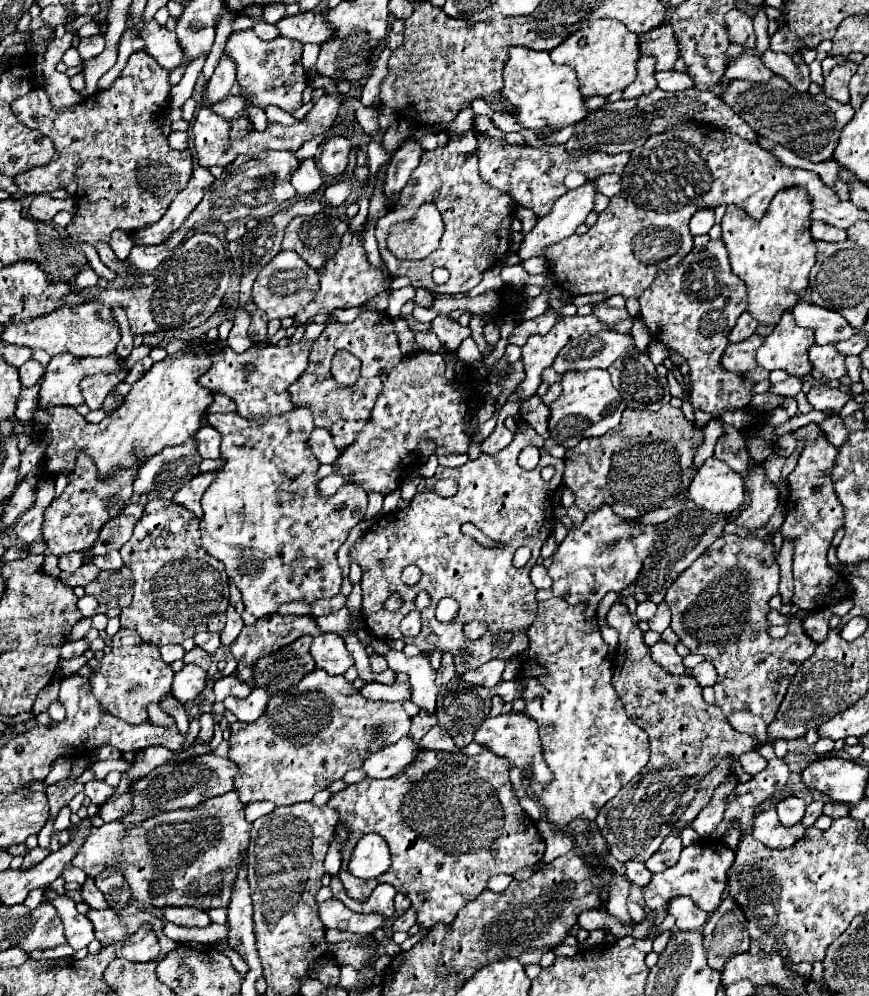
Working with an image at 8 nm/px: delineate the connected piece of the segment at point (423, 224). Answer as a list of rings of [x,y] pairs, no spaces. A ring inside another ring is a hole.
[[[433,204],[421,206],[417,218],[411,224],[395,224],[389,234],[389,250],[407,260],[429,256],[441,238],[443,222]]]

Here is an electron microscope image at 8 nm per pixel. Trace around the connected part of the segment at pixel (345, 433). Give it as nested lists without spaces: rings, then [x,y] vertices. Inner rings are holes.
[[[361,306],[361,314],[351,324],[327,324],[323,334],[313,342],[307,370],[289,386],[291,400],[295,406],[307,406],[315,416],[315,426],[329,430],[335,446],[345,450],[357,440],[357,434],[369,422],[375,400],[383,390],[383,378],[401,358],[403,354],[399,350],[399,340],[393,332],[391,318],[381,312],[365,312]],[[335,350],[347,350],[361,358],[363,368],[355,386],[341,386],[333,380],[331,358],[335,356]]]

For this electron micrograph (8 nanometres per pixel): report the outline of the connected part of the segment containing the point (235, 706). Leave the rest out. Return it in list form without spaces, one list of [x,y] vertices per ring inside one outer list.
[[[255,688],[249,698],[239,700],[239,698],[229,696],[229,698],[223,700],[223,704],[225,704],[227,710],[231,710],[237,716],[237,720],[255,722],[263,714],[263,710],[267,706],[267,700],[269,700],[267,688]]]

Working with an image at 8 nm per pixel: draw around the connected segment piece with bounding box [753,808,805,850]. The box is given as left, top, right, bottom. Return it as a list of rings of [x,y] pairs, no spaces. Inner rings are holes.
[[[769,808],[761,814],[757,814],[757,818],[755,818],[753,836],[769,848],[777,848],[777,850],[789,848],[789,846],[793,846],[793,842],[797,842],[801,838],[801,834],[805,834],[805,826],[797,824],[797,826],[785,828],[779,822],[775,808]]]

